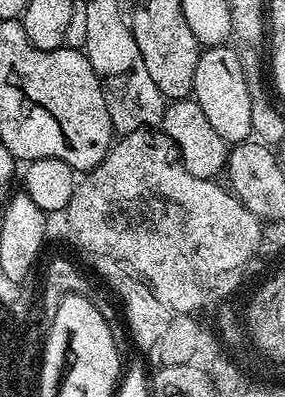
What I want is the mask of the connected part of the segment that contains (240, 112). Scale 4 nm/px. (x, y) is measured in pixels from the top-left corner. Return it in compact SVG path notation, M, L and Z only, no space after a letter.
M220 44L203 48L199 52L192 97L198 102L200 111L204 111L208 123L212 123L212 127L218 132L220 139L224 139L228 143L237 143L247 140L251 136L251 104L238 53L228 48L225 44Z

